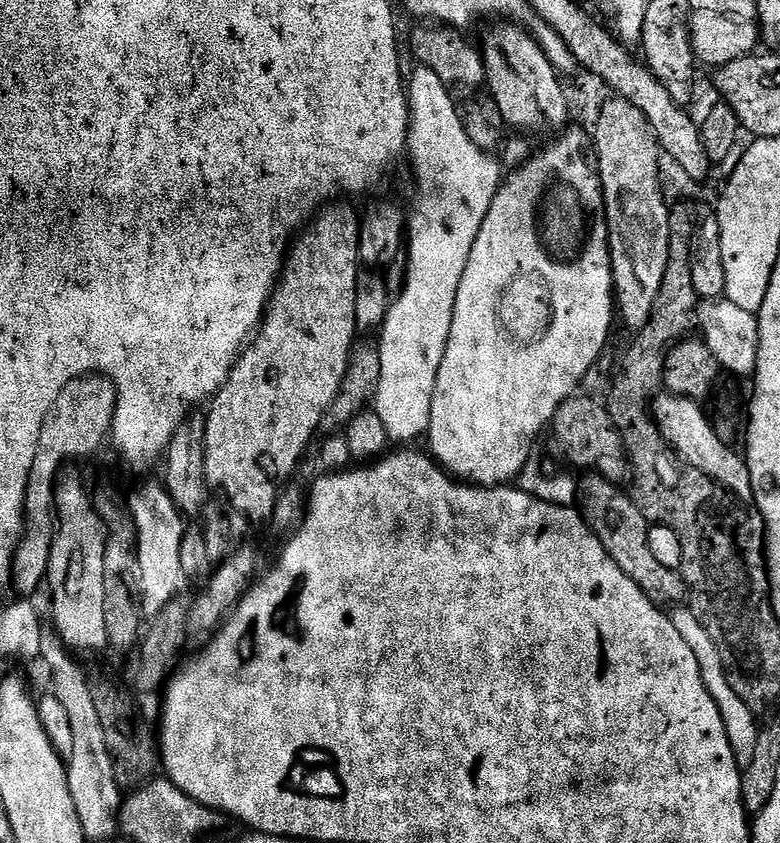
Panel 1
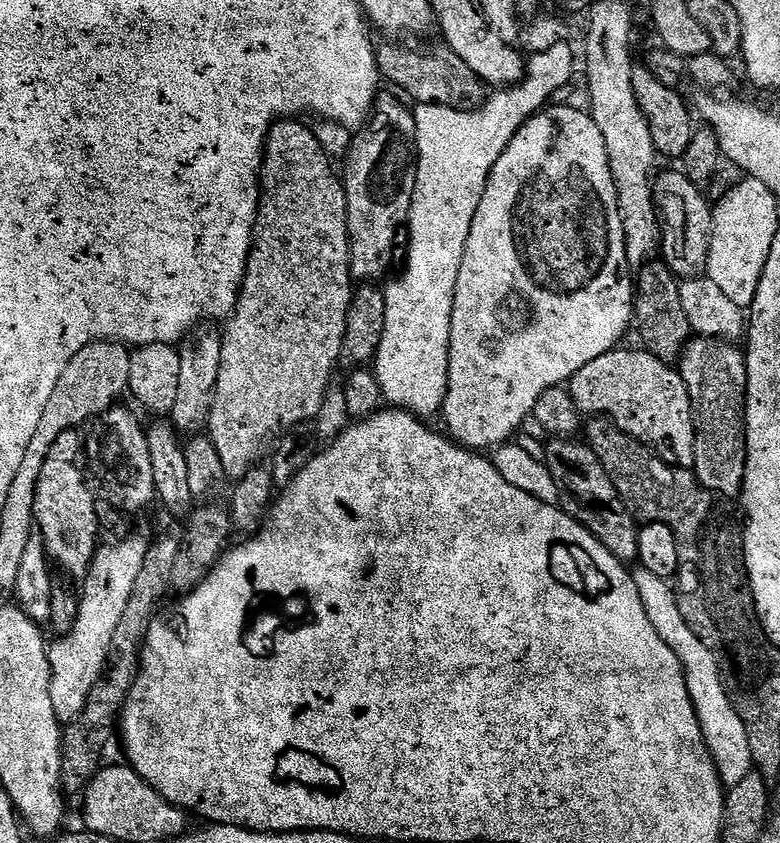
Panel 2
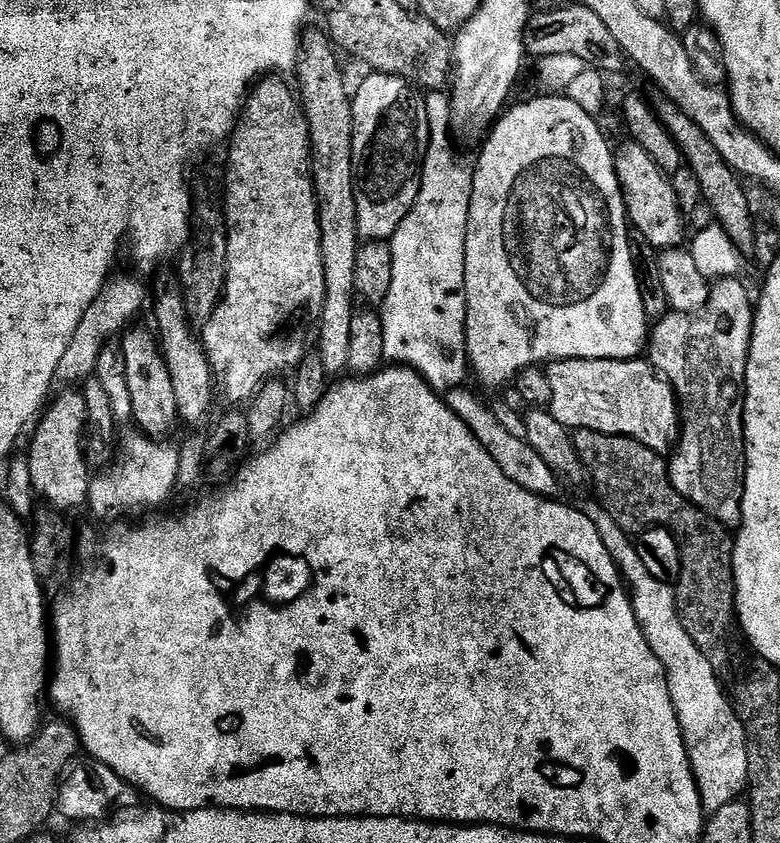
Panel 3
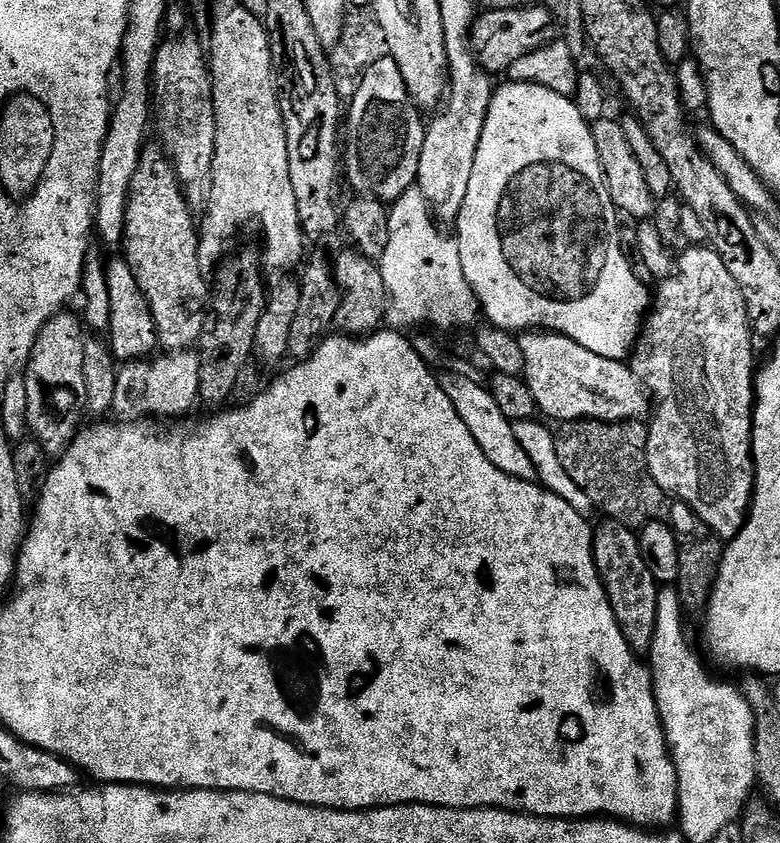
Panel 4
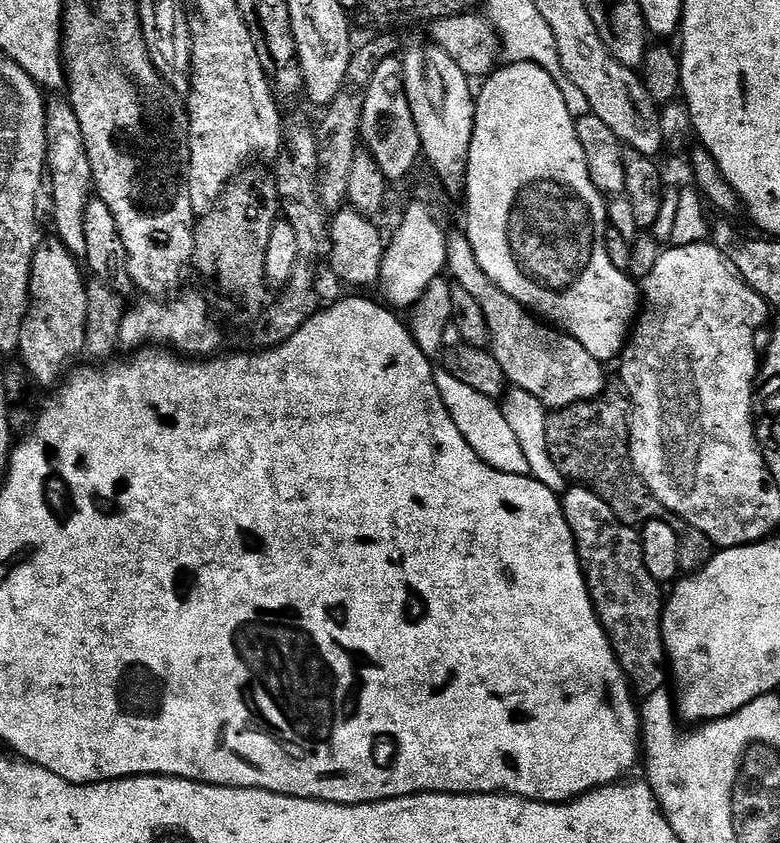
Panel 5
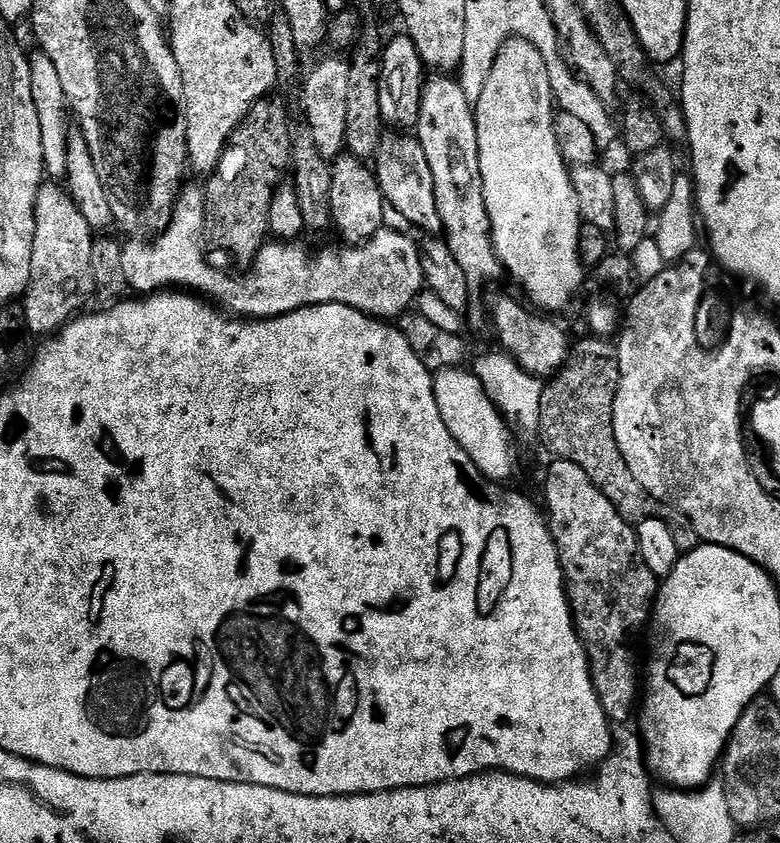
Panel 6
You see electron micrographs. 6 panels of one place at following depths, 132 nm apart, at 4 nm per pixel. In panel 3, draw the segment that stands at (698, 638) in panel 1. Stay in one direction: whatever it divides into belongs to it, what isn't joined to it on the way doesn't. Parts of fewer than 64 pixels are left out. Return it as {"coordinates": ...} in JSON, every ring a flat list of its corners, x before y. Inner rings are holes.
{"coordinates":[[595,499,579,501,578,507,590,522,594,522,594,530,598,530,598,538,602,538,602,546,610,554,610,558,615,562,620,570,620,575,630,593,632,609,636,615,638,626,654,654,662,662,662,666,668,675,668,689,670,698,674,702,674,710,678,714,680,729,684,735,684,745,688,751,688,757,692,763,692,773,696,779,696,785,700,791,700,797,704,803,705,813,711,814,726,806,727,803,739,801,745,795,748,786,748,739,744,733,742,722,736,716,736,710,732,707,732,701,728,699,724,687,720,684,720,679,714,674,710,662,706,662,706,654,694,646,690,634,680,621,678,606,676,605,675,587,666,582,658,582,650,570,646,570,642,558,638,558,636,540,629,533,624,531,614,518]]}

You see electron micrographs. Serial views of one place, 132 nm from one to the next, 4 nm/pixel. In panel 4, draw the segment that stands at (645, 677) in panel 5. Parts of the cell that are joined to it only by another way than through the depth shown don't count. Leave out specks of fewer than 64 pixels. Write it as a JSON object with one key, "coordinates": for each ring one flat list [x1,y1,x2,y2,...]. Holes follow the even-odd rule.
{"coordinates":[[605,519,603,523,597,523,592,533,592,553,596,569,626,642,633,652,644,654,652,647,661,585,656,583,654,574,650,574,646,558,642,558,639,535,616,520]]}

